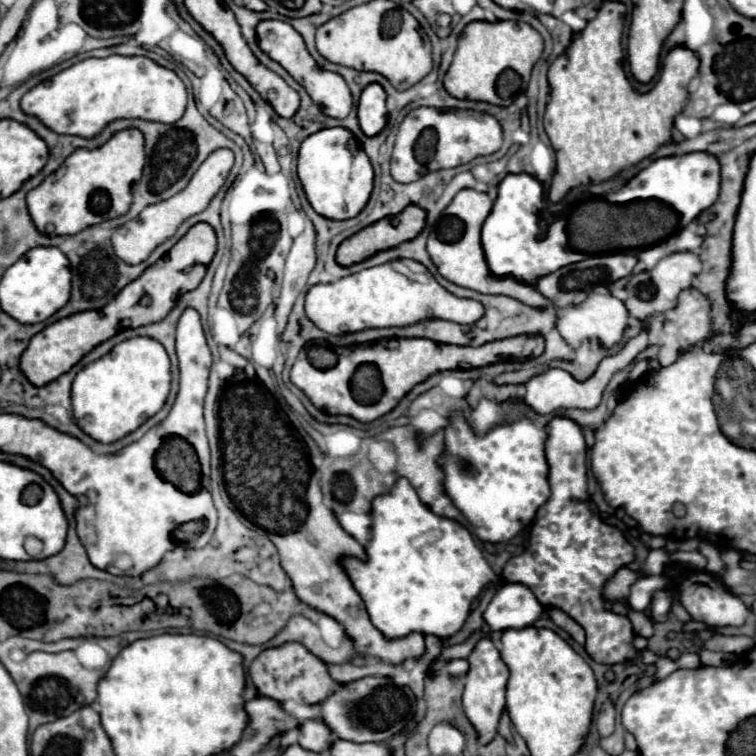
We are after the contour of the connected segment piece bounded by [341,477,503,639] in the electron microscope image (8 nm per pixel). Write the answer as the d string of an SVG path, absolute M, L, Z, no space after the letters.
M399 477L389 493L373 499L369 515L371 537L365 545L367 561L361 561L357 557L343 557L341 567L345 569L353 587L369 607L371 623L389 639L407 637L415 631L437 637L455 635L463 627L471 611L471 603L481 593L481 589L487 583L503 581L503 577L493 573L493 569L487 565L471 533L455 519L437 517L425 503L421 503L415 489L405 477Z

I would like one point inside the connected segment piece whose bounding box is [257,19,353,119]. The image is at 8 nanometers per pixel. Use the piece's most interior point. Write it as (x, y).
(278, 39)

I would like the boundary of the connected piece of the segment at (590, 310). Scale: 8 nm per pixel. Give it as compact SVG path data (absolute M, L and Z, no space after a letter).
M591 293L583 303L565 307L565 313L557 315L557 327L559 327L561 337L567 343L571 343L571 347L579 347L579 343L583 339L593 339L593 337L597 337L603 347L611 347L623 337L623 331L627 327L627 317L629 315L627 315L623 301L619 301L617 297L613 297L609 293L607 295Z

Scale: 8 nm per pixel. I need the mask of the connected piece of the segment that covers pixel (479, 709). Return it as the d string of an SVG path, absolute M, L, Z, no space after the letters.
M481 639L481 643L475 645L475 649L469 655L469 673L465 675L465 691L463 691L463 711L471 725L477 731L477 741L481 745L487 745L495 739L501 713L505 709L505 683L509 679L509 669L503 663L499 651L493 643L485 643L487 639Z

